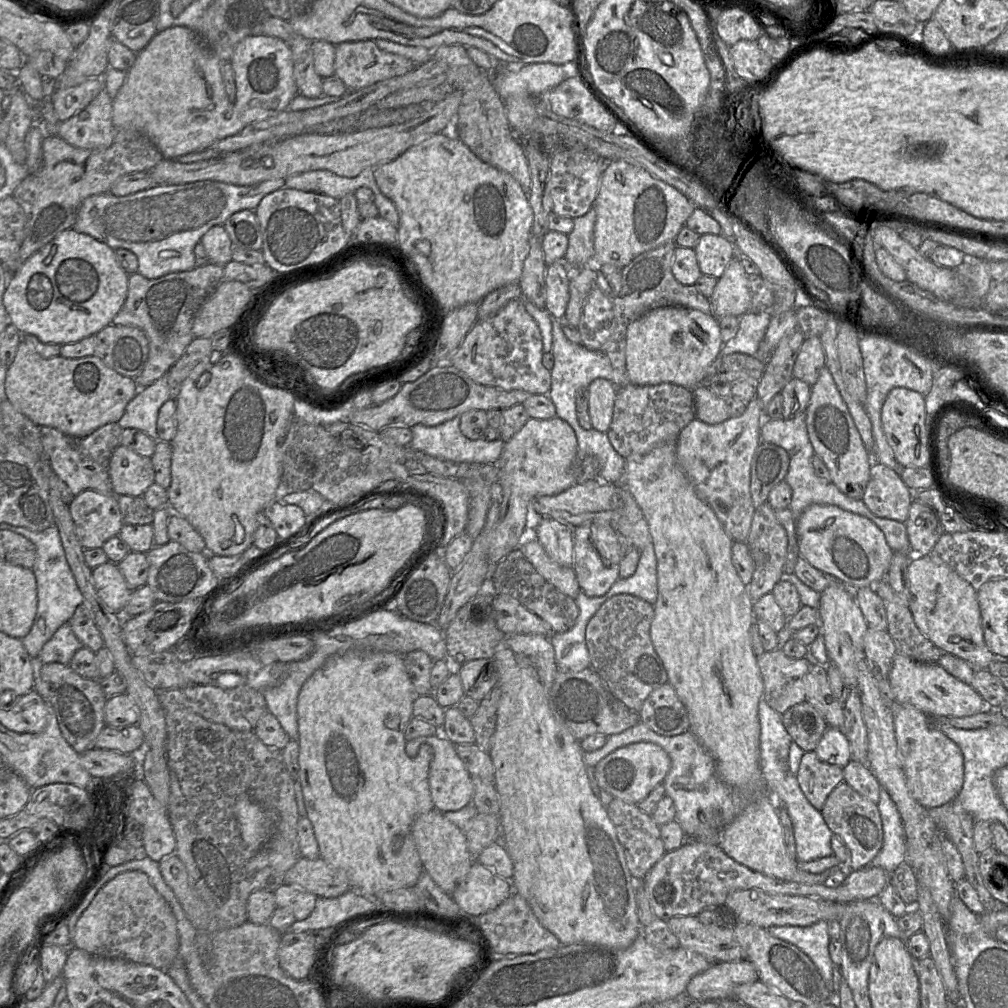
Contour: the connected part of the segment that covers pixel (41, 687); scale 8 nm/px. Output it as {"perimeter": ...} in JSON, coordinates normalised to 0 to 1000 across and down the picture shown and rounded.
{"perimeter":[[[68,617],[62,620],[45,638],[39,651],[31,654],[34,682],[48,698],[48,683],[41,673],[43,659],[57,657],[67,660],[76,645],[82,642],[73,629]]]}

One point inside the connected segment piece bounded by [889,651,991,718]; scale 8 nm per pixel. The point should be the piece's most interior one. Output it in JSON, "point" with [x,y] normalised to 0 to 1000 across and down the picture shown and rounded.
{"point":[923,683]}

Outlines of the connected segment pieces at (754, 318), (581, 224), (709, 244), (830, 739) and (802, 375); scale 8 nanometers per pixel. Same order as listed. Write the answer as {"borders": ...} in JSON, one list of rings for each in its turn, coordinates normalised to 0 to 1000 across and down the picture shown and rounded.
{"borders":[[[[741,310],[733,315],[733,326],[728,335],[717,341],[714,352],[737,350],[749,353],[759,334],[765,313]]],[[[587,205],[580,213],[568,217],[569,225],[563,235],[559,259],[565,267],[576,267],[589,253],[589,223],[591,209]]],[[[694,233],[688,249],[695,271],[709,276],[716,274],[728,256],[728,243],[714,233]]],[[[821,721],[809,746],[817,756],[837,762],[844,754],[843,738],[835,723]]],[[[813,334],[800,335],[788,360],[787,374],[807,383],[818,364],[818,351]]]]}

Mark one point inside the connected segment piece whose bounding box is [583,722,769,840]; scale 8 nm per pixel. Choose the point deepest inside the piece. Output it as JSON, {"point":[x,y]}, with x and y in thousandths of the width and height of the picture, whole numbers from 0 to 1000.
{"point":[687,776]}

